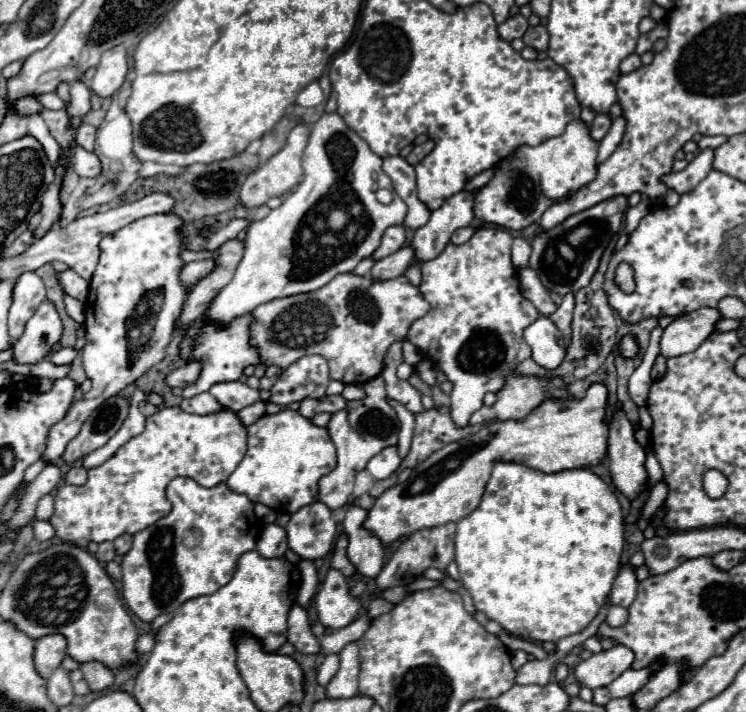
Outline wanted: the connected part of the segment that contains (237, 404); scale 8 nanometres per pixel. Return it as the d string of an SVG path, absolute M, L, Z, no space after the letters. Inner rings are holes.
M221 382L209 390L225 410L239 412L245 406L259 402L259 390L249 388L243 382Z

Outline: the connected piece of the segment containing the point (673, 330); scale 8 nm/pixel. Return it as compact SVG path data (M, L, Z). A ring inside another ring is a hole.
M699 308L691 314L673 320L659 340L659 354L665 358L681 356L699 348L699 344L711 336L717 320L721 320L715 308Z

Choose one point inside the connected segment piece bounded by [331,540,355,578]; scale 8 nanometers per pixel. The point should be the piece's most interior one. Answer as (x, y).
(340, 561)

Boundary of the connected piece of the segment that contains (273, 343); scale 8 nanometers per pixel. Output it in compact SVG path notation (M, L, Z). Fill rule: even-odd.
M337 274L325 288L257 306L249 326L249 344L259 352L265 366L287 368L307 354L319 354L327 360L333 380L365 384L381 374L387 348L403 340L409 326L427 312L429 304L405 276L373 280L369 276Z

